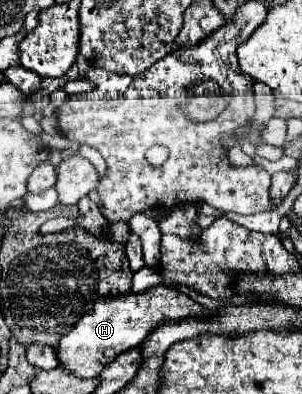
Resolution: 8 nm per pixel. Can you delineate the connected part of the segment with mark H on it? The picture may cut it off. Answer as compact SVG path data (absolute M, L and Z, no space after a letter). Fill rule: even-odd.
M153 286L141 294L123 294L117 298L101 298L95 308L77 322L77 326L61 338L57 346L57 360L63 370L77 374L79 378L95 378L101 368L113 362L125 350L137 348L149 332L161 326L167 320L183 320L187 316L199 316L201 306L193 302L187 294L167 288L167 286Z

